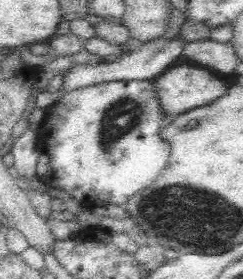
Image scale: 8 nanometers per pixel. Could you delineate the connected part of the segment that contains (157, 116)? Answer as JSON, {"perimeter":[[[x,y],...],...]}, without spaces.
{"perimeter":[[[153,79],[101,82],[65,94],[47,109],[49,116],[38,128],[40,162],[36,176],[49,188],[68,192],[88,210],[98,202],[126,208],[131,196],[158,178],[170,158],[170,144],[160,138],[164,118],[160,110]]]}

